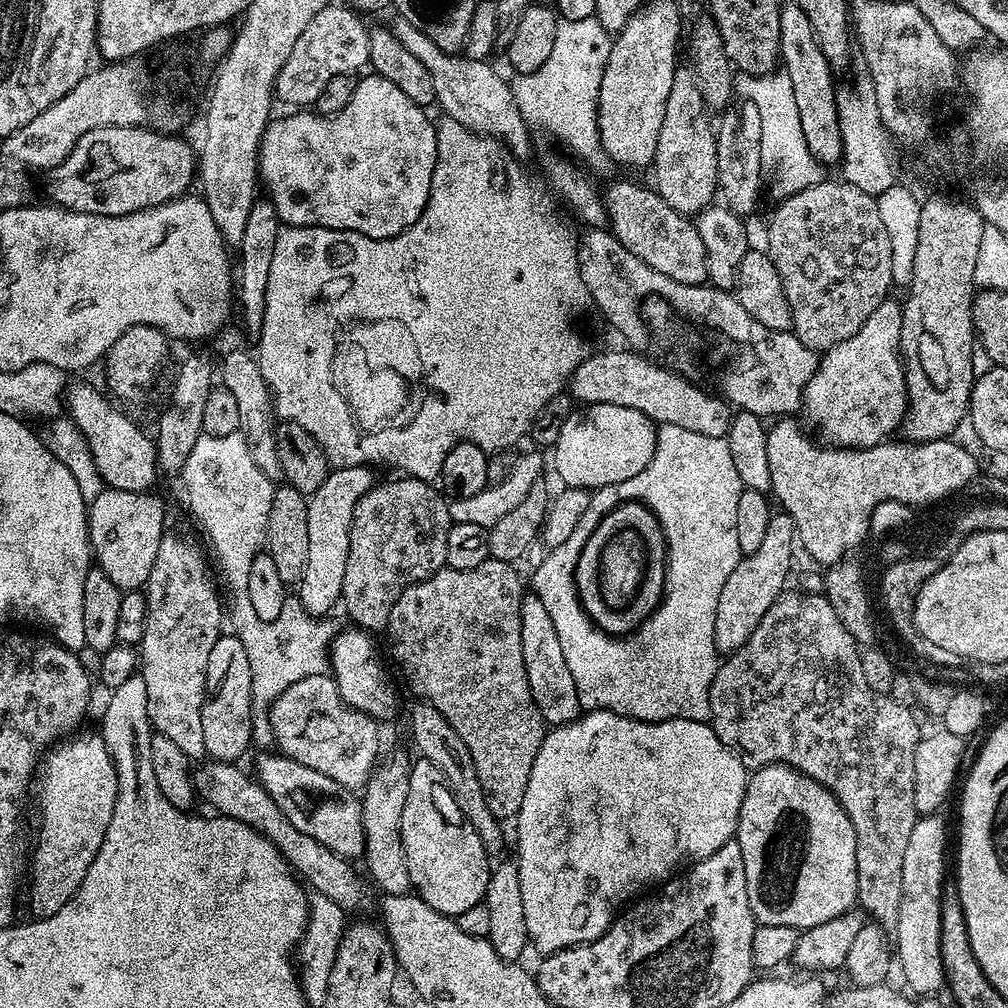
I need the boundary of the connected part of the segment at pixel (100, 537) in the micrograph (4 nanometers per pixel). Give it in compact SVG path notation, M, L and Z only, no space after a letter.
M105 487L88 504L88 542L94 553L95 567L100 568L114 586L122 590L140 590L147 585L150 578L150 566L154 566L154 558L158 558L158 542L166 534L164 528L164 504L151 491L127 492L117 488Z

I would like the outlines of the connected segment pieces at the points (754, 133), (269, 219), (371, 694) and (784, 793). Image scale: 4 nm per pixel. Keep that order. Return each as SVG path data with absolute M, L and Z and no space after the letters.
M741 99L723 109L724 116L718 120L716 133L716 153L718 154L718 192L722 204L736 216L748 215L760 204L760 172L765 171L760 157L762 150L762 114L754 102Z
M257 198L252 204L250 214L246 218L246 226L242 234L242 242L238 245L240 264L238 260L238 316L244 319L244 328L252 335L259 337L262 322L266 314L266 294L268 283L274 274L272 263L277 263L274 254L274 242L278 242L278 234L282 225L278 212L266 198Z
M363 630L341 631L332 641L330 649L330 675L335 680L342 698L359 712L365 712L377 722L385 722L396 712L396 696L388 692L388 680L384 677L384 664L376 653L371 635Z
M773 762L749 775L734 838L742 850L742 866L746 866L750 910L760 924L801 930L822 926L822 922L838 918L838 914L849 911L857 903L858 858L854 826L846 810L836 801L836 795L796 768Z

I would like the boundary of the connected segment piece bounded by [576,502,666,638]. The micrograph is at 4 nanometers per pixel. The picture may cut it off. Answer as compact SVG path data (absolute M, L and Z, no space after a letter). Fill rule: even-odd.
M629 502L620 504L614 510L610 510L602 518L602 522L598 522L598 526L594 530L594 534L590 534L590 538L586 542L586 546L582 546L582 554L576 563L576 592L580 595L582 606L586 610L586 614L596 624L601 632L608 633L609 636L617 638L627 637L629 634L635 633L636 629L651 616L656 608L657 601L664 595L664 582L666 579L666 545L664 542L664 531L658 522L658 518L645 504L637 504ZM627 526L636 526L637 531L644 535L649 547L649 556L651 556L651 564L648 567L648 576L644 582L644 589L641 592L641 598L636 600L634 610L630 614L609 615L609 608L605 604L600 604L600 596L596 590L596 559L599 556L600 548L604 547L604 541L612 532Z

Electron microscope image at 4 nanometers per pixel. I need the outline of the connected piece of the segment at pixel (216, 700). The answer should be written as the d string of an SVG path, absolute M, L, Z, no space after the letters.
M222 634L218 642L214 642L214 650L210 650L210 662L206 666L206 686L204 687L204 705L202 706L202 742L206 742L206 753L213 760L239 761L240 755L252 744L252 687L250 686L250 662L246 658L246 646L235 634Z

